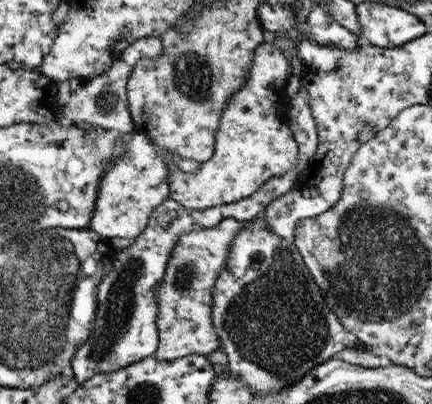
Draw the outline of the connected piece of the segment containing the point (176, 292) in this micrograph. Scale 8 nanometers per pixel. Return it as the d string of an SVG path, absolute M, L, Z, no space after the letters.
M223 218L219 224L215 224L213 228L201 228L201 230L193 230L193 232L187 232L187 234L181 234L179 236L179 240L177 240L177 244L175 244L175 248L171 250L171 258L167 260L167 272L166 278L164 278L164 282L160 285L159 289L156 289L158 292L158 328L160 331L160 346L158 351L155 352L153 357L159 360L172 361L175 359L182 359L184 356L193 355L195 353L200 355L208 355L220 349L222 346L222 342L220 342L220 337L218 336L218 332L215 331L214 324L214 292L216 288L216 281L219 280L220 275L224 272L223 268L227 266L227 258L229 258L229 252L231 252L231 244L233 244L233 240L239 235L239 232L243 231L246 223L243 221L235 220L235 218Z

